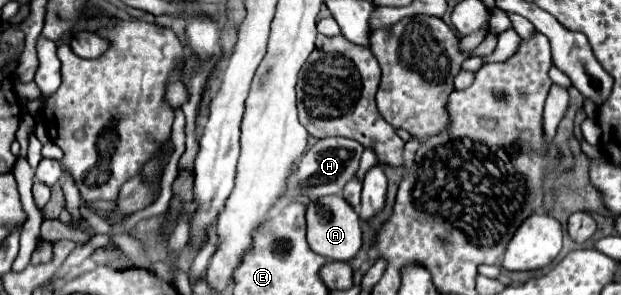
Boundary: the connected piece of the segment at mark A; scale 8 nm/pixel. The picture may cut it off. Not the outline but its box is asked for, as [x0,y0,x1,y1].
[306,195,362,261]

